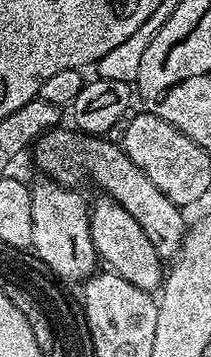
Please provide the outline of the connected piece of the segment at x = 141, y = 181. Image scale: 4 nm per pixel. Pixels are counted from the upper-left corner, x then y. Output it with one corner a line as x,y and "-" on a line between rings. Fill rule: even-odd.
55,129
45,131
33,144
34,163
45,178
53,179
64,187
81,188
81,183
91,183
99,187
105,198
113,199
126,210
128,217
136,217
136,225
144,229
148,241
152,241
152,249
163,261
173,261
178,257
178,250
188,230
188,219
185,219
183,208
177,207
152,180
134,162
128,158
121,146
111,143
105,137
83,135
77,129
62,131

